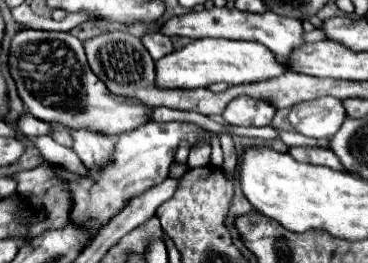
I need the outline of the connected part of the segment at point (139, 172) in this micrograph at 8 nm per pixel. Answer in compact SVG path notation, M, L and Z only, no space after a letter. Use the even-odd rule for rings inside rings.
M144 123L142 127L136 127L134 131L124 131L116 137L114 145L114 161L110 161L102 169L88 169L86 177L80 177L76 173L70 173L62 165L52 165L52 169L66 179L66 189L72 197L72 209L70 209L70 221L82 229L88 229L92 233L98 233L126 203L142 191L148 191L150 187L162 183L168 177L168 167L176 155L176 147L182 139L188 139L190 145L194 145L200 137L210 139L210 135L200 129L194 123Z

